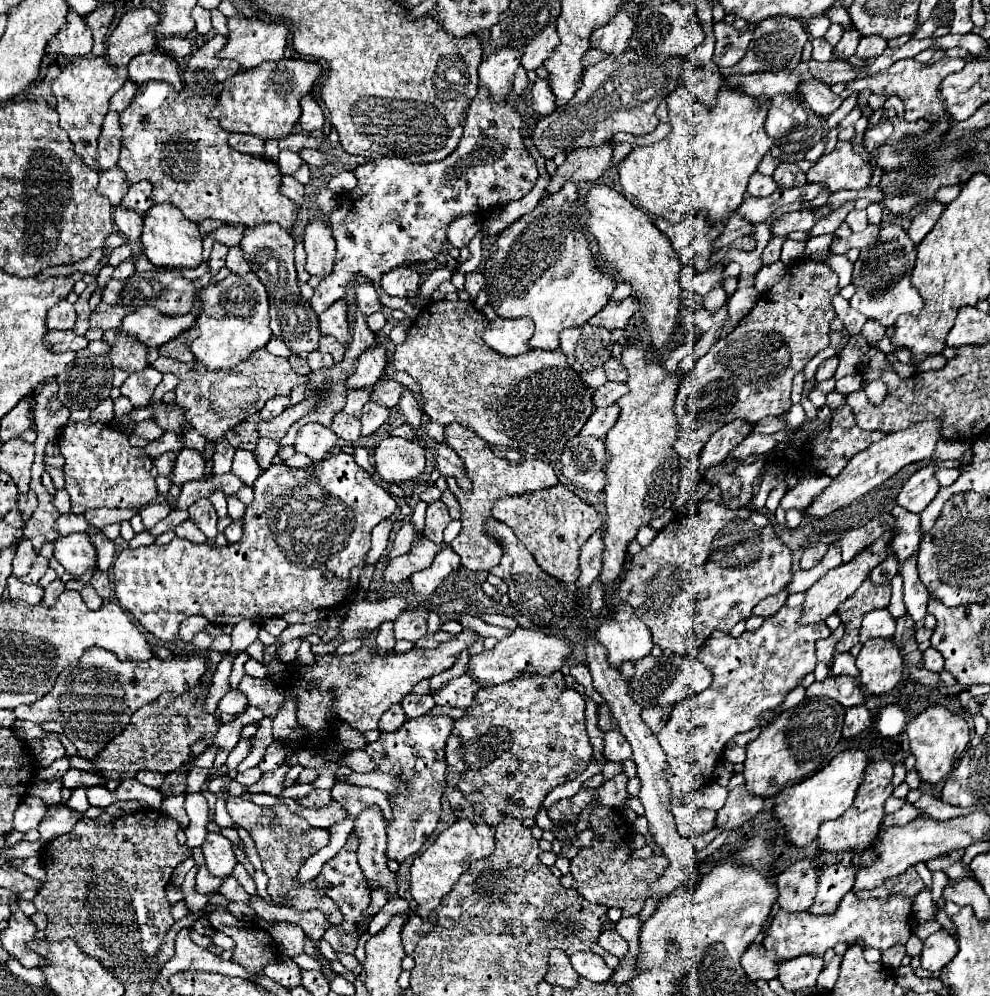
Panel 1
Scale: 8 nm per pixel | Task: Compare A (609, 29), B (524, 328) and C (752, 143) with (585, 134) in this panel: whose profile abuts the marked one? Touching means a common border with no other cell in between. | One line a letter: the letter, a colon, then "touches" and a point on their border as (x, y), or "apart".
A: touches (618, 56)
B: apart
C: touches (672, 90)

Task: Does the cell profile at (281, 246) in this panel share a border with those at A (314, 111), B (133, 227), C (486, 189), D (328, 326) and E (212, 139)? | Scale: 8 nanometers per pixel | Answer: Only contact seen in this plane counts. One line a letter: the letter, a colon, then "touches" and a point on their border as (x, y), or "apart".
A: apart
B: apart
C: touches (312, 308)
D: touches (318, 325)
E: touches (269, 224)

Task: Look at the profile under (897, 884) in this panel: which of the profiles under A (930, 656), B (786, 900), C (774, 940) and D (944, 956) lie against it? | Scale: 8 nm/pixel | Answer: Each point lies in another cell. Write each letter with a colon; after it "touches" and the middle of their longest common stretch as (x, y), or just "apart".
A: apart
B: apart
C: touches (883, 897)
D: apart

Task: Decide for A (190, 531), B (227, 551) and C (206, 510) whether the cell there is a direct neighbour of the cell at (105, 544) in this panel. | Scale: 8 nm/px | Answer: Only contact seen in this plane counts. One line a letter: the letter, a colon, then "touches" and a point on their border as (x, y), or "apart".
A: apart
B: touches (112, 562)
C: apart

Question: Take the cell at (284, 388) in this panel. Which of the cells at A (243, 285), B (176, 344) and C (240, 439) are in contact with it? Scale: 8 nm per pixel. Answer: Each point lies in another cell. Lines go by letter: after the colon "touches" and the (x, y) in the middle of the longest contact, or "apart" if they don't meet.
A: touches (229, 367)
B: touches (176, 358)
C: touches (233, 427)

